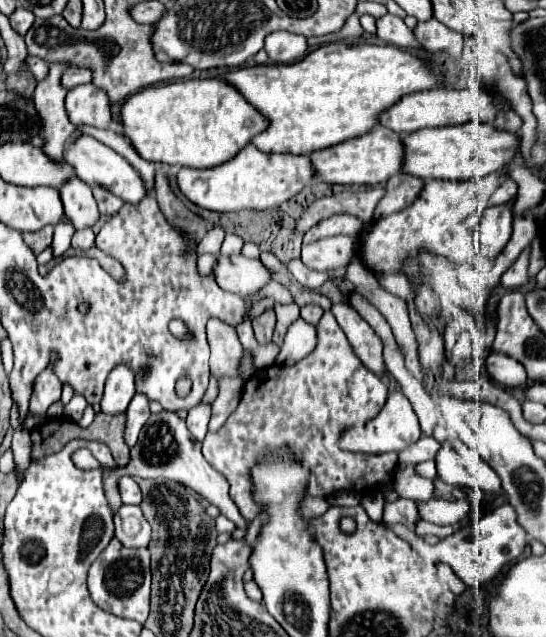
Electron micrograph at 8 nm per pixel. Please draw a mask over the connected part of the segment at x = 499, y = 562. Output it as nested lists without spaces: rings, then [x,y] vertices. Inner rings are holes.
[[[504,503],[496,509],[492,509],[476,527],[464,527],[458,533],[442,539],[438,545],[430,547],[424,541],[414,541],[416,549],[422,555],[430,555],[432,559],[438,559],[446,565],[452,567],[452,571],[468,585],[474,589],[480,589],[494,581],[504,567],[514,563],[524,547],[526,547],[526,531],[518,527],[518,515],[510,503]]]

